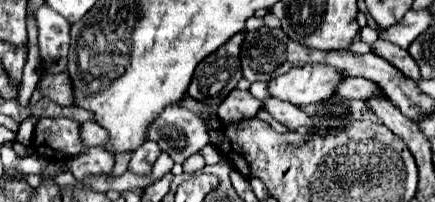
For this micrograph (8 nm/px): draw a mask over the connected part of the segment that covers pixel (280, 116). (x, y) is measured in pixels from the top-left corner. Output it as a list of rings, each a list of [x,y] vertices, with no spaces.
[[[265,98],[263,100],[263,110],[269,112],[277,122],[285,124],[289,130],[295,130],[299,126],[313,126],[313,120],[297,106],[293,104],[285,104],[273,98]]]

